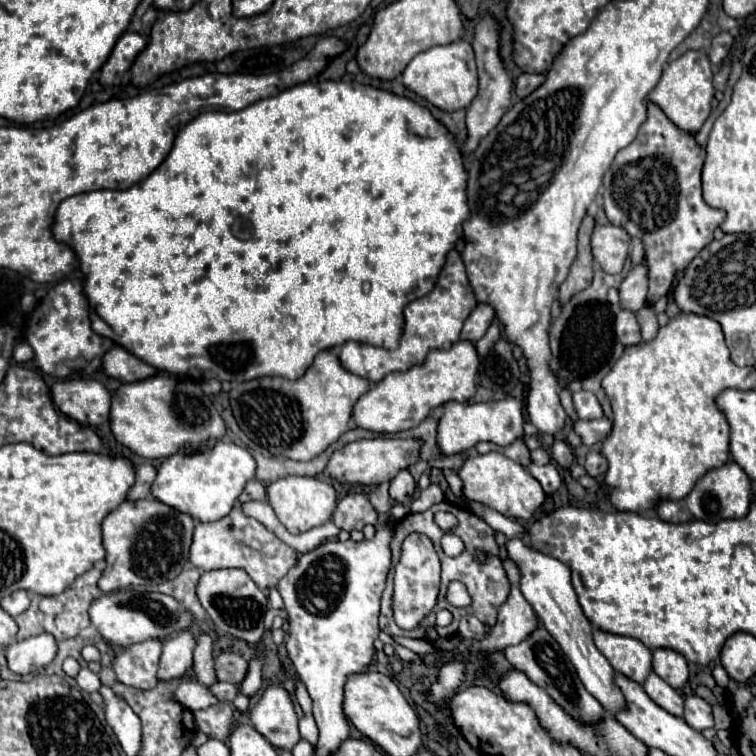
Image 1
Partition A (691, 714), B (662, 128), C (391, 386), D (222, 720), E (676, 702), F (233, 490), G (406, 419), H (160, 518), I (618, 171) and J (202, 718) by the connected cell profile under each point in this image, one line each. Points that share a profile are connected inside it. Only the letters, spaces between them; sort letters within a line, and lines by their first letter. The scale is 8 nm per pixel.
A
B I
C G
D J
E
F
H

